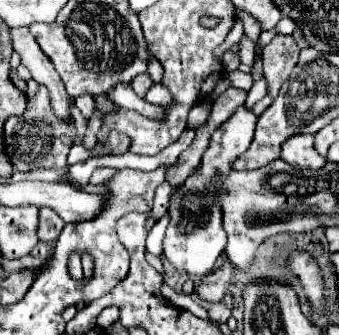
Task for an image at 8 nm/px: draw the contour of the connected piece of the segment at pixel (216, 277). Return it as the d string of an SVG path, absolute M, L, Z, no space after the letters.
M226 259L222 271L216 271L212 277L202 277L200 279L200 285L194 287L194 293L200 299L210 301L210 303L222 301L222 297L224 297L224 293L228 289L228 283L232 279L232 269L234 269L234 265Z

